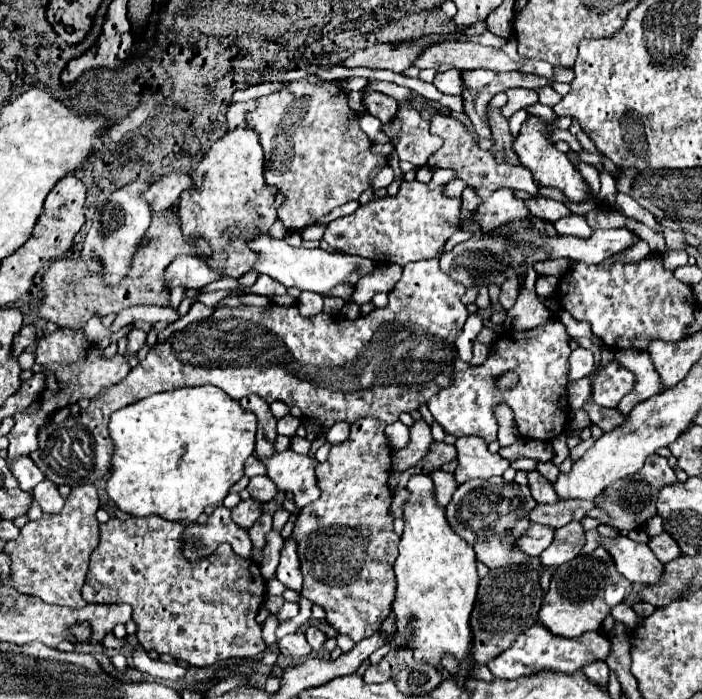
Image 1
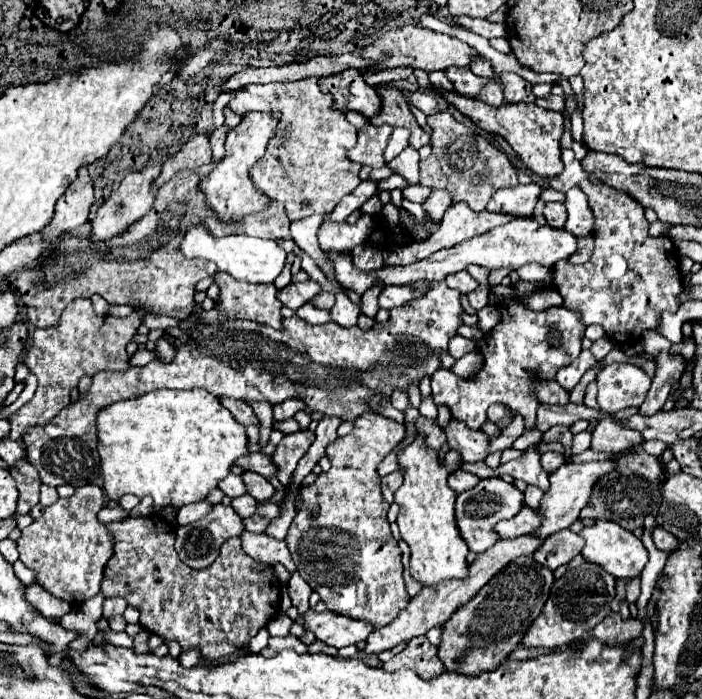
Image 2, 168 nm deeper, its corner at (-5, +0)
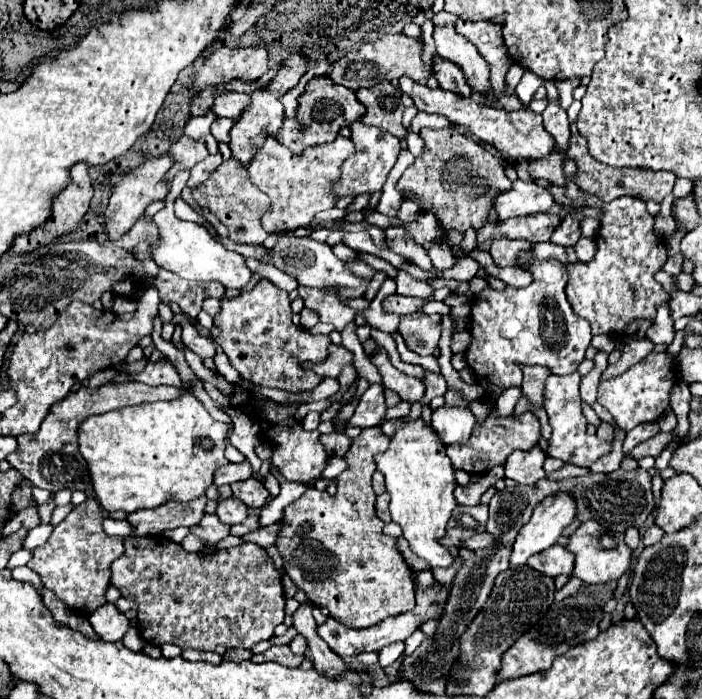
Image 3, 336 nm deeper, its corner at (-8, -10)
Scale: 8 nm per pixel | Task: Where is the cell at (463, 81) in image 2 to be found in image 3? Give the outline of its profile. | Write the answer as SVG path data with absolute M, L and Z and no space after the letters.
M437 55L433 57L433 77L439 81L439 87L445 91L453 91L463 97L471 95L471 87L467 85L463 71L455 63Z

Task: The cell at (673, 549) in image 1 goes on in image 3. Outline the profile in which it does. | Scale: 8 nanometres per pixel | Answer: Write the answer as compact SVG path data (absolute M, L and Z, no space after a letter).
M649 525L641 539L643 539L643 545L645 545L645 547L649 547L649 545L657 543L661 537L663 537L663 531L661 531L657 525Z

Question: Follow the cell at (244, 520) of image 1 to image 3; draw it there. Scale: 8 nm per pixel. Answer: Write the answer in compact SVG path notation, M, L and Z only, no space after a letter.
M229 497L229 499L221 499L217 503L217 511L215 515L227 523L227 525L235 525L235 523L243 523L243 519L247 517L247 505L243 505L239 499Z

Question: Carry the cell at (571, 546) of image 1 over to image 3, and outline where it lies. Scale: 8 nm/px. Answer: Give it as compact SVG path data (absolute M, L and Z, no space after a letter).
M553 545L545 551L541 551L539 555L533 555L527 565L547 577L557 577L557 575L571 575L571 567L573 567L573 559L571 553L565 547Z

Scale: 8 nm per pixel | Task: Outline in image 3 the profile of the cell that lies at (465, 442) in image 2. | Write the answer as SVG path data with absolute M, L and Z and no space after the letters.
M443 405L433 411L431 427L437 431L441 441L449 445L451 441L467 441L475 425L475 415L469 407L451 407Z

